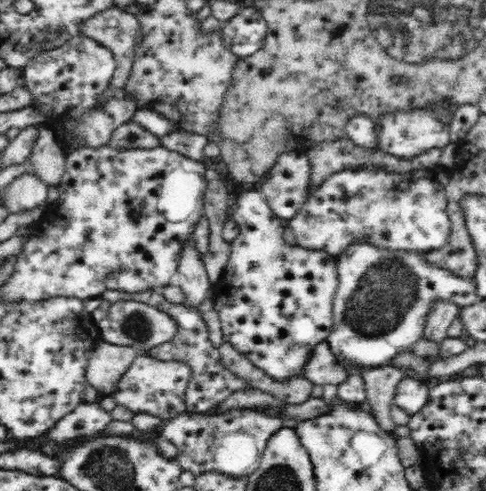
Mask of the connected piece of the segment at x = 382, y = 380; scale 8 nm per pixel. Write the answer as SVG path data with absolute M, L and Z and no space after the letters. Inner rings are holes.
M391 365L380 367L359 367L366 387L366 403L371 406L371 415L378 422L378 426L386 433L395 433L398 427L392 421L391 409L400 381L414 376L414 371L398 369ZM364 371L364 373L362 373Z

